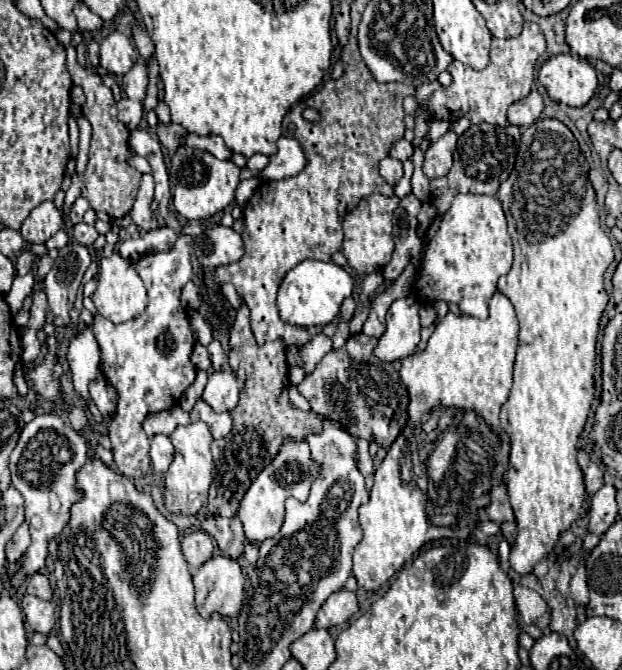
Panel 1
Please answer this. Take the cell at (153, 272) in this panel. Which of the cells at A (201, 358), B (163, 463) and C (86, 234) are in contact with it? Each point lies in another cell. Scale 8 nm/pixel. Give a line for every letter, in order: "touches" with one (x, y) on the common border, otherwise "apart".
A: touches (190, 356)
B: touches (149, 453)
C: apart

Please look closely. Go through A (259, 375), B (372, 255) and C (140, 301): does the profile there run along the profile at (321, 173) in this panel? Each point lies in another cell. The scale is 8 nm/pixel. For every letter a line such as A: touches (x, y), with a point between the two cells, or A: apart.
A: touches (251, 329)
B: touches (355, 206)
C: apart

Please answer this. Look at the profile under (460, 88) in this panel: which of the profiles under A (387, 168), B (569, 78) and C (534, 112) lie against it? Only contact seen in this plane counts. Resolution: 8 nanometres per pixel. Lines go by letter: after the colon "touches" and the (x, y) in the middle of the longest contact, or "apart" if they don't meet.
A: apart
B: touches (535, 72)
C: touches (514, 102)

